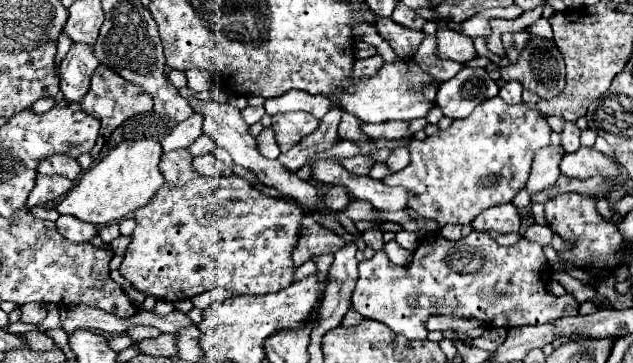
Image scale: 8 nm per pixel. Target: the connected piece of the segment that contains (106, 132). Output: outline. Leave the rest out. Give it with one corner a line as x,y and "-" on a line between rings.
98,66
96,72
92,74
92,84
90,84
90,90
86,92
86,96
82,98
82,108
92,114
94,118
100,120
100,134
98,134
98,140
96,140
96,146
94,150
90,152
92,158
98,156
100,148
104,146
104,140
128,118
136,116
136,114
142,114
142,112
150,112
152,110
152,96
146,94
140,86
134,86
134,84
128,84
122,76
118,76
112,68
108,66

